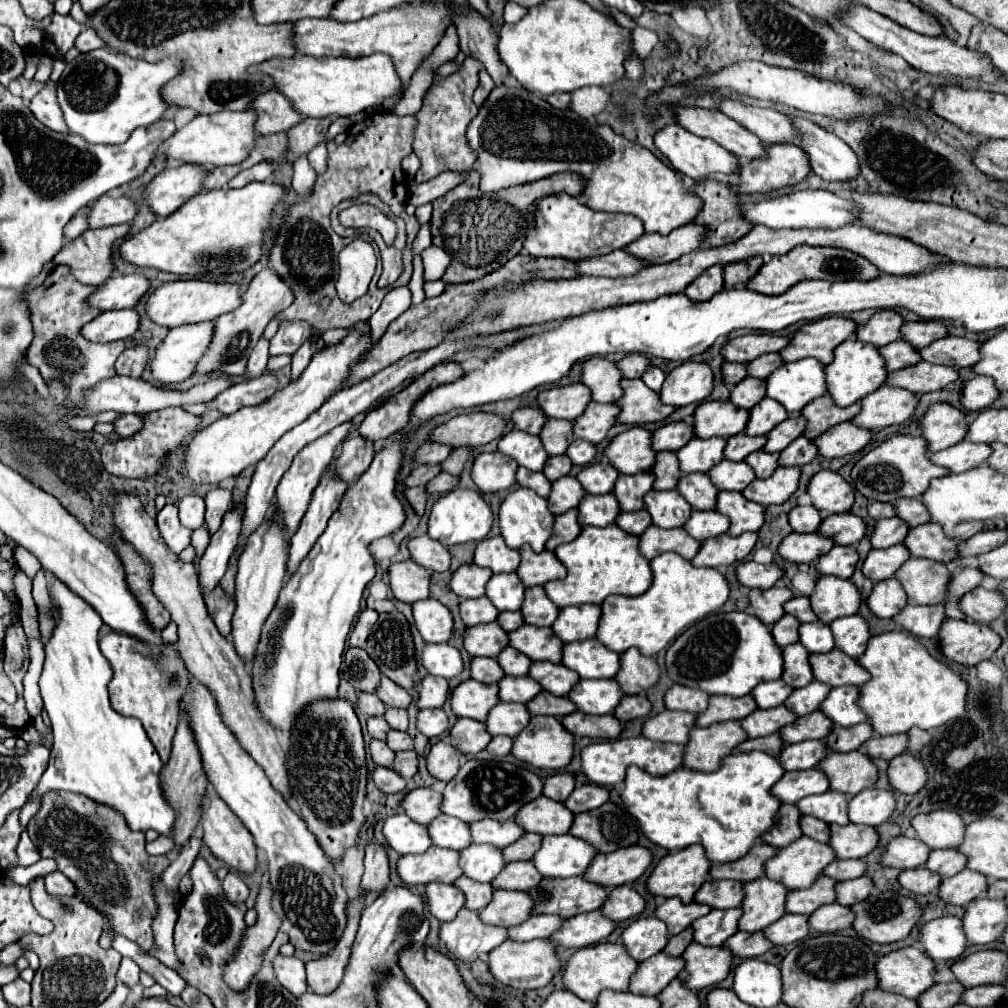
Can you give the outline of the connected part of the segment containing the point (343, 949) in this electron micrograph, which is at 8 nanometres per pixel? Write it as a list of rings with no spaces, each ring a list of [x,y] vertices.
[[[367,897],[351,899],[349,909],[347,909],[349,921],[347,921],[345,933],[343,933],[341,941],[337,943],[337,947],[329,955],[307,963],[307,983],[309,983],[311,993],[325,995],[325,993],[333,991],[337,987],[337,983],[343,979],[343,971],[349,961],[349,949],[353,945],[353,939],[355,939],[355,933],[359,927],[359,913],[361,913],[359,907],[365,907],[365,903],[367,903]]]

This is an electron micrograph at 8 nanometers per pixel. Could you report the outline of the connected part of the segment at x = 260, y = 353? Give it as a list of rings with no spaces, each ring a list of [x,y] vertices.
[[[261,337],[261,339],[259,339],[259,343],[255,345],[255,349],[253,349],[251,357],[249,357],[245,379],[259,377],[259,375],[265,371],[267,359],[269,359],[269,339],[263,339],[263,337]]]

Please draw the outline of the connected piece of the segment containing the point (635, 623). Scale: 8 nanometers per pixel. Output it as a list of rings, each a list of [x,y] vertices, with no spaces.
[[[661,553],[655,559],[649,561],[651,571],[653,571],[653,581],[651,587],[637,597],[625,597],[625,595],[609,595],[605,603],[601,603],[601,619],[599,619],[599,631],[595,637],[611,651],[623,653],[629,647],[637,647],[643,655],[655,657],[661,649],[665,649],[669,643],[673,643],[687,627],[693,623],[705,619],[707,615],[719,611],[723,603],[729,597],[729,585],[725,577],[717,569],[709,567],[693,567],[687,559],[679,557],[677,553]]]

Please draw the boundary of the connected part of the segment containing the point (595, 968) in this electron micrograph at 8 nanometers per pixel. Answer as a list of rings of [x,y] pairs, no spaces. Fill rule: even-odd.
[[[597,943],[591,947],[583,947],[575,951],[565,969],[563,969],[563,985],[567,991],[575,993],[577,997],[585,1001],[597,999],[597,995],[603,989],[613,989],[613,991],[627,991],[629,989],[629,979],[637,969],[637,961],[625,951],[621,943]]]

